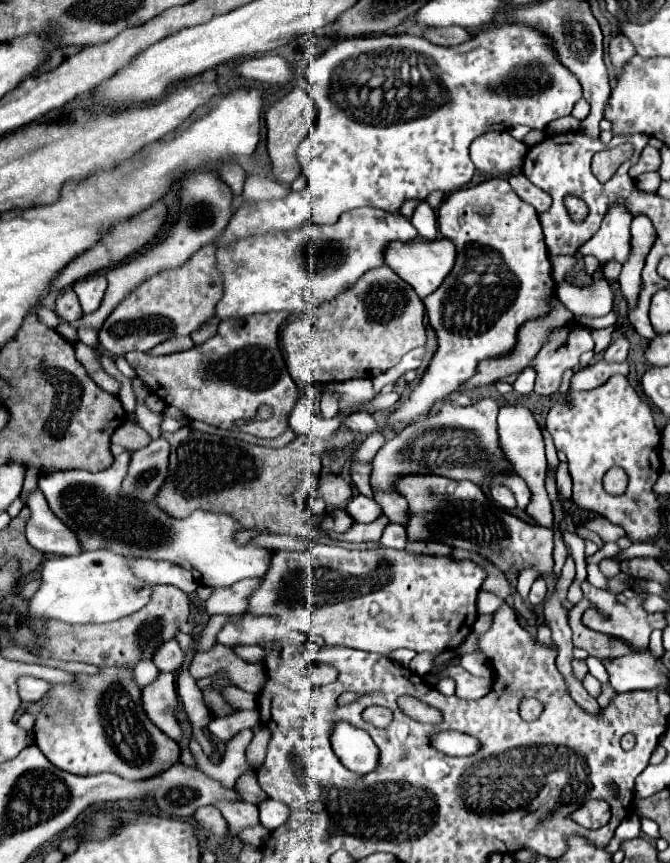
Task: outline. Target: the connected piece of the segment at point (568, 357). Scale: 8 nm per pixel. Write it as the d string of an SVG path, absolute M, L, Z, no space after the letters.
M570 323L564 327L558 327L554 331L550 331L548 341L542 345L542 349L538 351L538 355L528 363L528 369L536 371L536 387L540 387L540 395L550 397L554 393L558 393L562 377L568 369L576 369L578 359L584 351L592 351L594 349L594 341L592 341L592 327L582 325L582 323Z

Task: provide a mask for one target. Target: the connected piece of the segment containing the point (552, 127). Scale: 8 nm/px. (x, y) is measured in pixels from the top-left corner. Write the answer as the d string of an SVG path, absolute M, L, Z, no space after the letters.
M572 115L564 116L552 121L547 130L550 134L564 134L570 131L577 131L579 121Z

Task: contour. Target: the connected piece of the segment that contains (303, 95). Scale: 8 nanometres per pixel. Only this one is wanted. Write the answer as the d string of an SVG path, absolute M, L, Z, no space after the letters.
M296 85L284 99L274 103L266 111L266 127L268 127L268 155L272 163L272 173L280 183L292 183L300 175L300 165L296 159L298 145L308 137L316 127L316 107L310 95Z

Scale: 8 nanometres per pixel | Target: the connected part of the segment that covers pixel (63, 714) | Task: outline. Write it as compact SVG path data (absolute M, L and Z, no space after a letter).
M106 667L98 675L76 675L80 679L78 687L54 685L48 693L48 701L30 705L30 713L36 713L34 741L40 751L54 763L58 769L76 773L76 775L96 775L96 773L116 773L124 779L146 779L158 771L166 771L180 757L180 747L176 741L168 739L162 731L156 731L156 725L140 709L140 687L132 683L132 671Z

